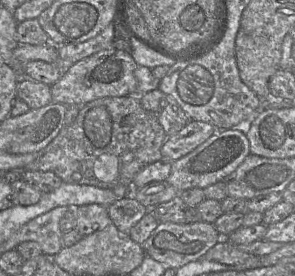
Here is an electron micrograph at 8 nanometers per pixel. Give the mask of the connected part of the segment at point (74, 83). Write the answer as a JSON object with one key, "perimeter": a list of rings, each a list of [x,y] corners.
{"perimeter":[[[116,49],[102,50],[74,63],[51,86],[53,103],[81,106],[103,97],[138,96],[138,83],[134,72],[137,64],[130,54]]]}

